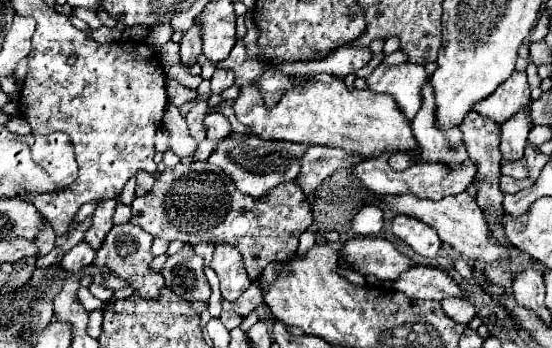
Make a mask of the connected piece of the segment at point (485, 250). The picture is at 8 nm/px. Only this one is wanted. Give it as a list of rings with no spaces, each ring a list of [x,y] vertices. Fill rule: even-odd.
[[[410,192],[406,194],[392,194],[392,196],[380,196],[380,202],[392,212],[392,214],[404,214],[404,216],[412,216],[422,220],[424,224],[428,224],[430,228],[434,228],[440,236],[440,240],[448,246],[452,246],[456,252],[460,252],[462,256],[466,256],[466,260],[476,262],[478,258],[494,262],[500,260],[504,256],[512,256],[512,268],[510,272],[518,272],[520,268],[528,266],[528,256],[524,256],[524,252],[520,252],[518,248],[506,248],[502,244],[498,244],[498,240],[490,240],[488,236],[488,228],[486,228],[486,220],[482,216],[482,210],[478,208],[474,196],[462,192],[456,196],[446,196],[442,200],[426,200],[426,198],[418,198]]]

